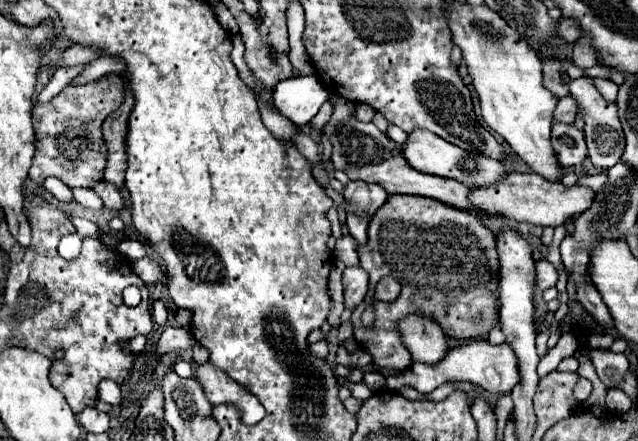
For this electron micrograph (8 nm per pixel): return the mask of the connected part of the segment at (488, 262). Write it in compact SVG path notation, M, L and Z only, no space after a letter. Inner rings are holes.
M390 196L370 222L368 244L360 250L360 266L370 274L370 288L366 300L352 312L354 340L372 354L376 366L396 370L410 366L412 358L400 342L400 330L396 330L396 322L404 314L428 314L428 318L440 322L446 336L456 340L486 338L494 326L500 326L496 234L466 210L446 206L434 198ZM384 276L396 278L402 286L400 296L390 304L372 302L376 284ZM370 304L374 304L372 328L362 324L362 312Z

